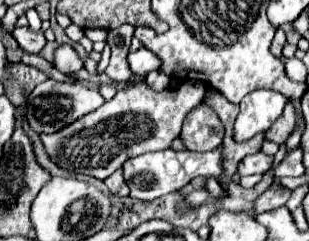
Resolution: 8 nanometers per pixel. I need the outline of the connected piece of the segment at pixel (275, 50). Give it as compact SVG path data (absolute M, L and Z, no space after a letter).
M278 28L278 30L276 30L276 36L274 36L274 40L272 40L270 52L272 52L276 58L282 58L282 48L284 48L284 44L286 44L286 36L284 36L284 32Z

